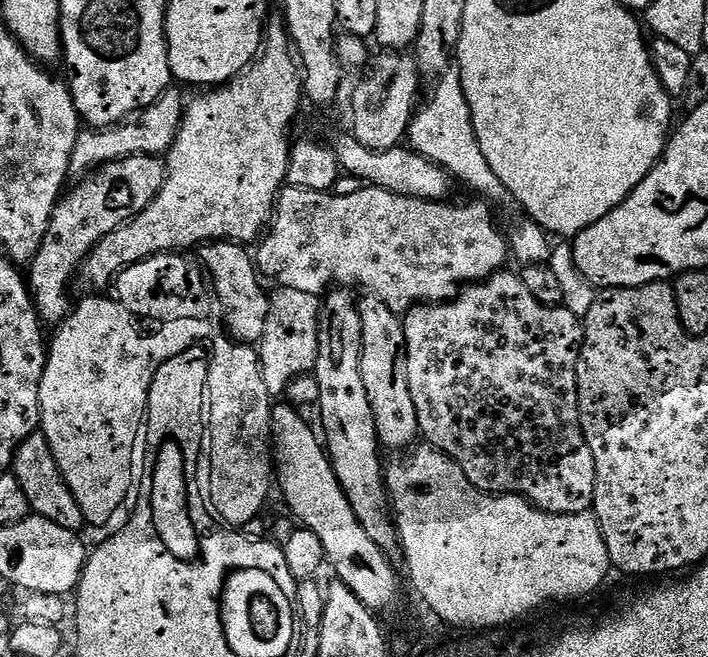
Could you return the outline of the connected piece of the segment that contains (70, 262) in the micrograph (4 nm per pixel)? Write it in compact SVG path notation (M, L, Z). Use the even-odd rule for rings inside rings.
M128 156L124 160L115 160L113 164L101 164L99 169L85 175L81 184L67 189L56 202L52 217L48 222L48 229L40 242L40 248L26 272L26 283L32 293L32 303L39 312L41 321L59 325L70 315L68 304L68 288L73 287L81 264L92 253L94 245L115 228L127 224L132 217L146 210L146 206L160 193L164 185L166 164L160 156Z

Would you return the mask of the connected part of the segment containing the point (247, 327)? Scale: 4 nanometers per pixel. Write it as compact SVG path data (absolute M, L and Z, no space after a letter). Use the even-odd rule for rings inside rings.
M231 240L209 242L199 249L198 260L210 277L210 288L215 303L216 300L220 303L220 312L224 315L223 327L228 336L239 343L256 346L266 330L269 293L264 292L265 285L258 275L255 259L244 248L247 247L243 243Z

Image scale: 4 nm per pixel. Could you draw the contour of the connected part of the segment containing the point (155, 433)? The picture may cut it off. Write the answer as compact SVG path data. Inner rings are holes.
M203 347L188 348L182 354L174 354L158 370L148 391L147 415L150 418L150 438L182 440L182 448L190 454L196 451L199 424L206 415L208 390L209 353Z

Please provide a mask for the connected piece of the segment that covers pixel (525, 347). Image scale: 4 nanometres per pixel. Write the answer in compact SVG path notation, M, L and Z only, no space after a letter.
M501 270L478 284L467 285L456 293L452 300L442 304L427 302L415 305L403 313L402 321L405 330L405 370L409 380L410 395L414 400L414 410L418 410L418 426L420 436L431 447L449 456L466 474L469 482L480 492L489 494L511 494L529 500L535 508L550 514L582 514L592 507L594 498L594 454L590 454L590 446L584 437L580 425L580 407L578 406L578 386L576 371L580 357L580 345L584 343L584 326L581 317L563 306L549 306L538 302L530 290L520 281L515 271Z

